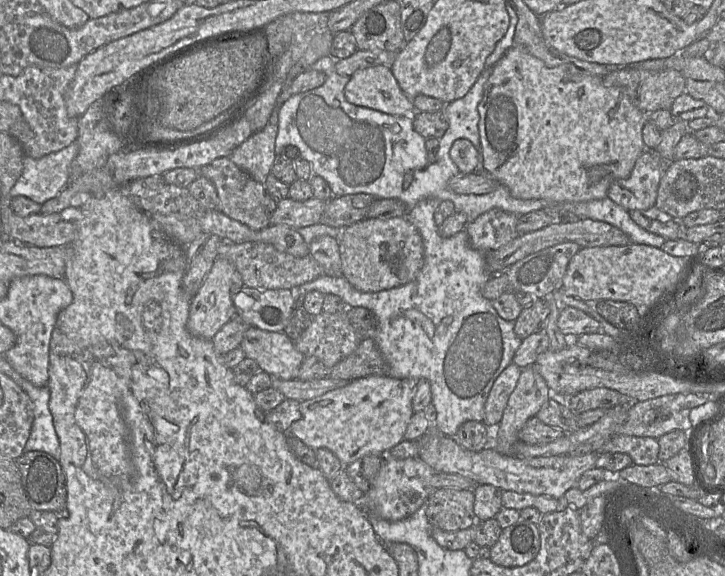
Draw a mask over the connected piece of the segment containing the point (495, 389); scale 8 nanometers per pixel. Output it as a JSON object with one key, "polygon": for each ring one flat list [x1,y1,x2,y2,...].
{"polygon":[[511,363,494,381,484,406,482,422,486,427,496,426,501,421,503,411,517,385,521,372,522,368]]}

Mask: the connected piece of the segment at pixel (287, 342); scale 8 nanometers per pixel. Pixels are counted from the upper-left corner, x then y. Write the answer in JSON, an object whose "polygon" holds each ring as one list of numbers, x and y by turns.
{"polygon":[[249,327,240,347,247,358,253,359,260,370,283,380,297,379,305,356,283,331,272,332]]}

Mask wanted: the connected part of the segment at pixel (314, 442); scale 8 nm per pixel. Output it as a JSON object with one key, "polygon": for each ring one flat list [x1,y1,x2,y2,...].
{"polygon":[[371,375,352,380,344,387,300,402,301,417,290,426,288,434,315,450,329,449,344,466,368,454,387,455,391,448,404,439,405,431,414,414,412,399,417,380,419,379,397,379,389,375]]}

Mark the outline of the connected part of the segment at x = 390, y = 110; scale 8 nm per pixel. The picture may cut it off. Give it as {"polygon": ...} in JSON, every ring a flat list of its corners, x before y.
{"polygon":[[372,66,356,71,344,89,346,100,394,116,413,116,413,101,401,90,390,68]]}

